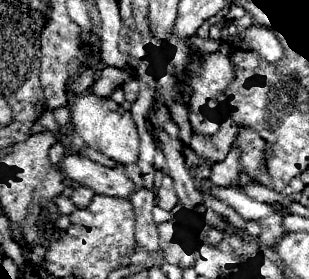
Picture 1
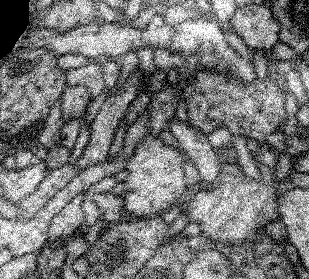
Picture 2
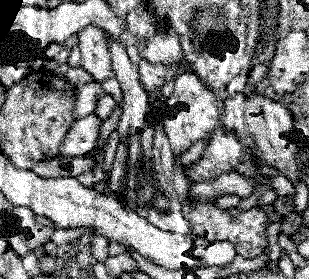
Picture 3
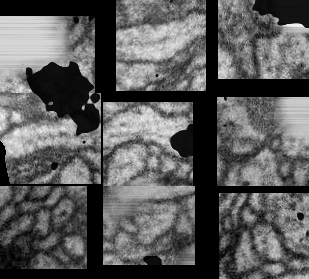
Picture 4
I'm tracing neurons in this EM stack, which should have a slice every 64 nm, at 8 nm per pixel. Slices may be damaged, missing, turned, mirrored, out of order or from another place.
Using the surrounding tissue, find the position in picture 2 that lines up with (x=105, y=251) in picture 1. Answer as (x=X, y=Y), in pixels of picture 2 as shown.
(x=236, y=83)

